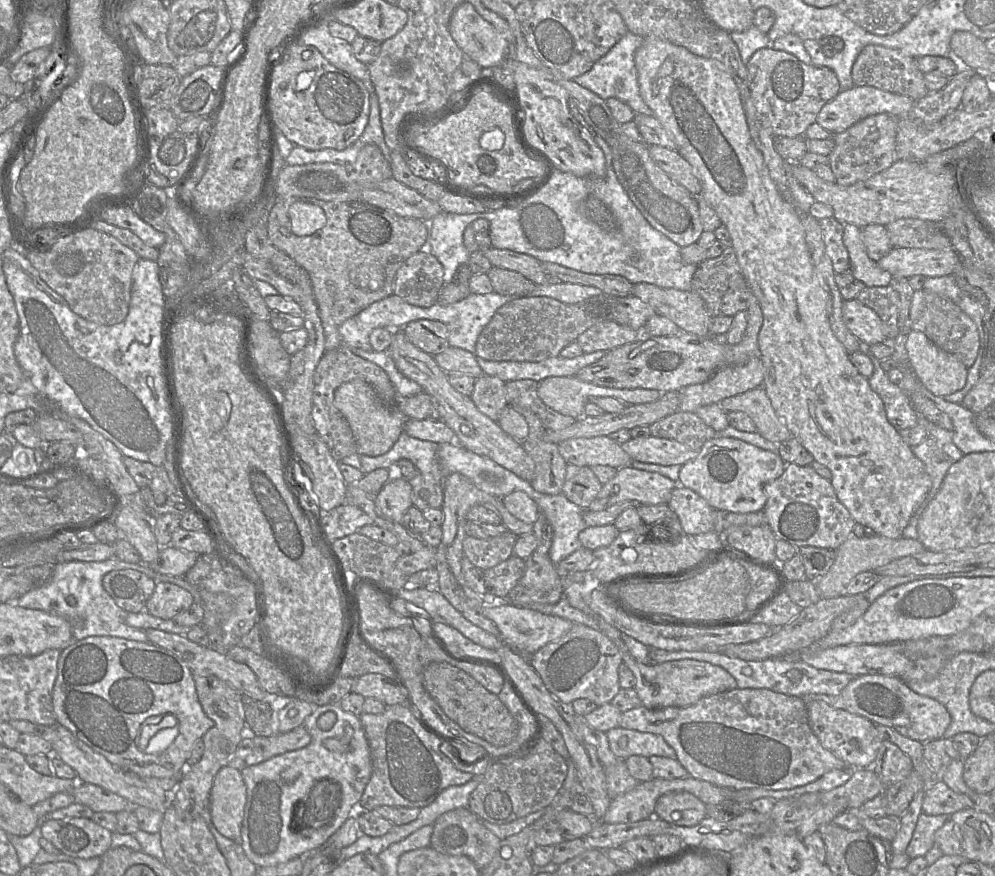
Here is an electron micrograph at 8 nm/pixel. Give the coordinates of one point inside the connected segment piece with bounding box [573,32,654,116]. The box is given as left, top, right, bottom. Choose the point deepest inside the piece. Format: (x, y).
(614, 75)

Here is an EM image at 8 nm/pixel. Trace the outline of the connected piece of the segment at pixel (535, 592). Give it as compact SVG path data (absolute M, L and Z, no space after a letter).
M539 512L533 524L533 534L537 539L537 548L525 559L525 571L514 588L507 594L506 599L519 607L531 607L533 604L555 604L563 597L562 578L558 574L555 564L549 558L552 544L552 527L544 514Z

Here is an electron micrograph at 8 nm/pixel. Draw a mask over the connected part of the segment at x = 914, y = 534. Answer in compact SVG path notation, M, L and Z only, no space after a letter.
M920 414L918 425L924 426L927 437L922 443L912 447L912 452L924 463L932 486L903 530L902 536L910 539L918 539L917 524L920 514L939 491L948 469L963 457L963 453L953 443L952 432L936 426Z

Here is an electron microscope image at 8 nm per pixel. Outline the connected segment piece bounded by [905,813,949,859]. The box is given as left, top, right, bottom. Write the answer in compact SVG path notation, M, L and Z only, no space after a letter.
M921 813L913 832L906 854L911 858L925 856L934 846L934 834L948 820L948 815L930 816Z

